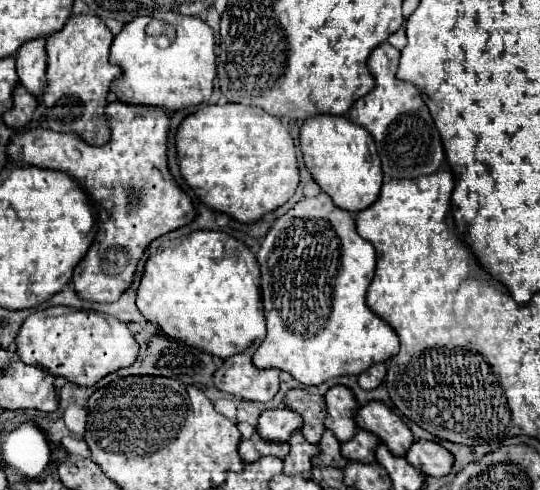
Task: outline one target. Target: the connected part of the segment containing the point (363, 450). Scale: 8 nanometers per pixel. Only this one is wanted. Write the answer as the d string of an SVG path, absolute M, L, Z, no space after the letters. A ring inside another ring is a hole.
M358 429L354 439L350 439L348 443L342 445L342 455L348 461L358 461L358 463L374 463L376 461L376 447L378 447L378 439L376 435Z

